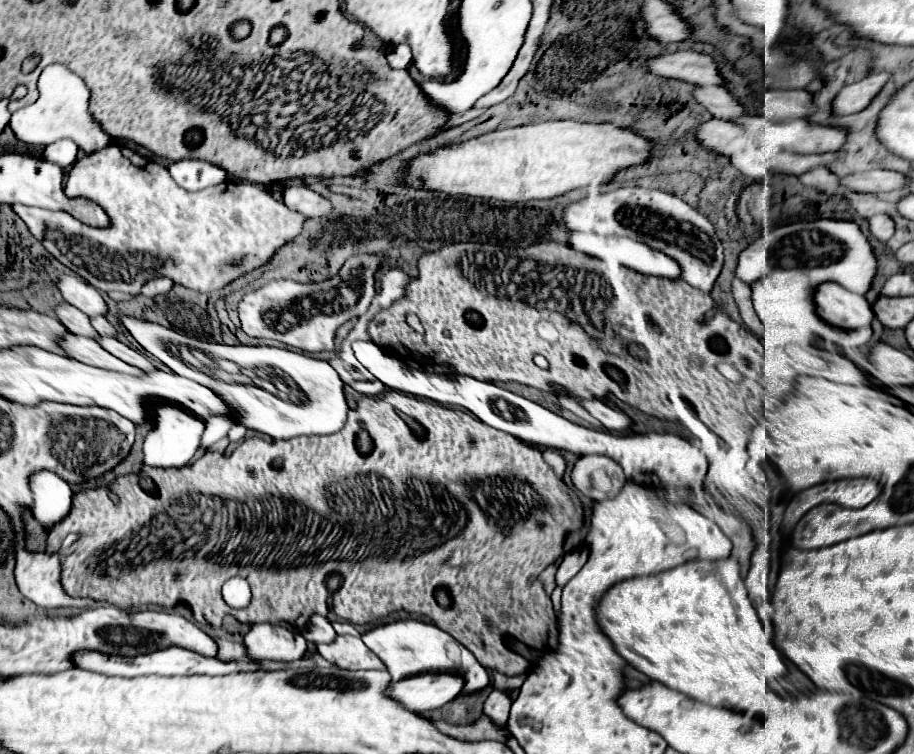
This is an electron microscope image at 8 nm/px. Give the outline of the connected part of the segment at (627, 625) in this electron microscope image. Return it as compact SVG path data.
M733 557L721 561L705 561L699 567L701 571L697 571L701 575L693 575L695 563L685 563L685 575L683 565L675 569L675 573L663 571L657 575L633 577L611 585L595 609L599 627L611 639L617 655L621 655L625 663L645 673L649 679L669 685L671 689L713 707L725 707L739 713L749 711L749 699L741 699L741 691L759 691L761 683L787 677L789 671L775 645L771 645L757 609L747 597L747 589L739 577L739 563Z

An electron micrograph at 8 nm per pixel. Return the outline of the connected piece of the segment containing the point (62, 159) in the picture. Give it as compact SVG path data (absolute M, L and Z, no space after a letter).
M71 139L65 141L57 141L45 147L43 153L44 159L53 161L57 165L71 165L77 159L77 145Z

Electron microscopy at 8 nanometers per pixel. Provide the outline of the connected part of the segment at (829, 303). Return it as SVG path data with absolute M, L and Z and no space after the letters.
M821 283L815 287L813 303L817 315L829 325L841 329L857 329L871 325L873 311L863 295L851 293L837 283Z

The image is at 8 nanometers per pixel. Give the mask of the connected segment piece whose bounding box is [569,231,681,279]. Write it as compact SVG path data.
M569 231L569 247L573 247L575 251L581 251L581 253L587 253L591 257L597 257L601 261L613 261L613 263L619 263L619 265L625 265L627 269L633 269L641 275L653 275L653 277L665 277L665 279L681 279L681 265L661 253L661 251L655 251L651 247L647 247L645 243L637 243L629 237L603 237L603 235L597 235L597 233L581 233L581 231Z

